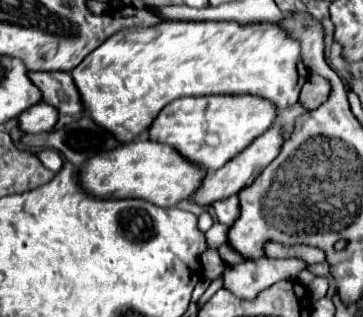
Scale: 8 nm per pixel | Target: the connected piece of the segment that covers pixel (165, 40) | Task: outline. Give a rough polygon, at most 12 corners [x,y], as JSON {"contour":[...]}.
{"contour":[[275,23],[121,29],[71,71],[129,143],[179,97],[295,105],[307,73]]}

